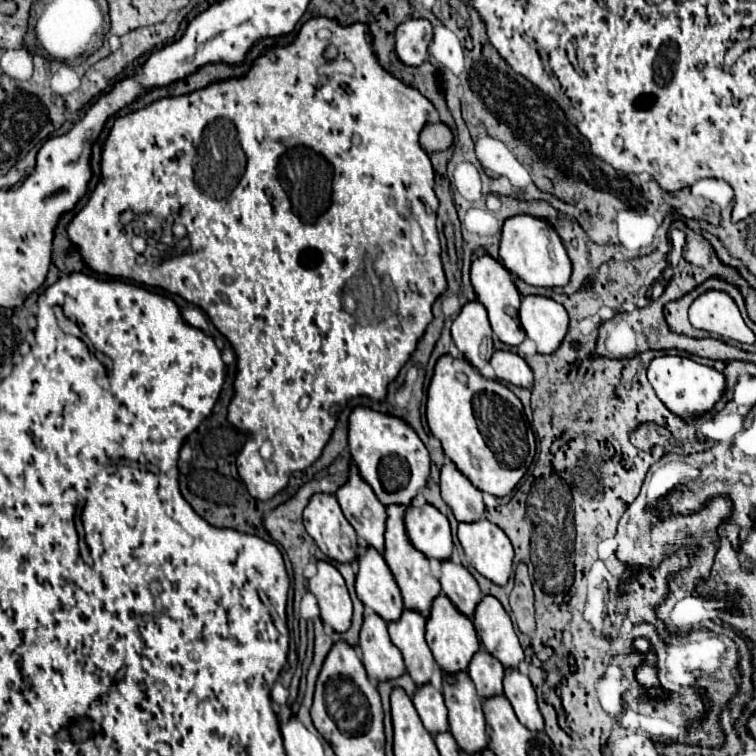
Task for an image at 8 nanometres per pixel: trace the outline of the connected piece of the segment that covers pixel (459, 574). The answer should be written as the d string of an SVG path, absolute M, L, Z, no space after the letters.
M451 560L441 562L441 590L453 602L453 606L469 618L473 618L475 606L479 604L479 598L483 598L475 578L463 566L453 564Z

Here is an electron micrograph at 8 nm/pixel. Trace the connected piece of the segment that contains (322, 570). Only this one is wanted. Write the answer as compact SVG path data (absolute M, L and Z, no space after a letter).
M317 562L317 574L309 580L309 592L317 598L321 620L335 632L345 632L351 626L353 604L343 576L329 562Z

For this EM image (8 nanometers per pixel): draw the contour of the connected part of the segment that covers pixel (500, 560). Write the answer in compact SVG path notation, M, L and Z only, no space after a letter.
M489 520L459 524L459 542L475 570L497 586L505 586L513 570L513 546Z

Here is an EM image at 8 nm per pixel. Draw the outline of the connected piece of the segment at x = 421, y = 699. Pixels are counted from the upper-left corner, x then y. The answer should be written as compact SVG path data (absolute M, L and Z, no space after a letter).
M425 684L419 688L413 696L413 704L419 712L419 718L429 734L439 734L449 730L449 720L447 720L447 708L443 702L443 694L437 692L431 684Z

